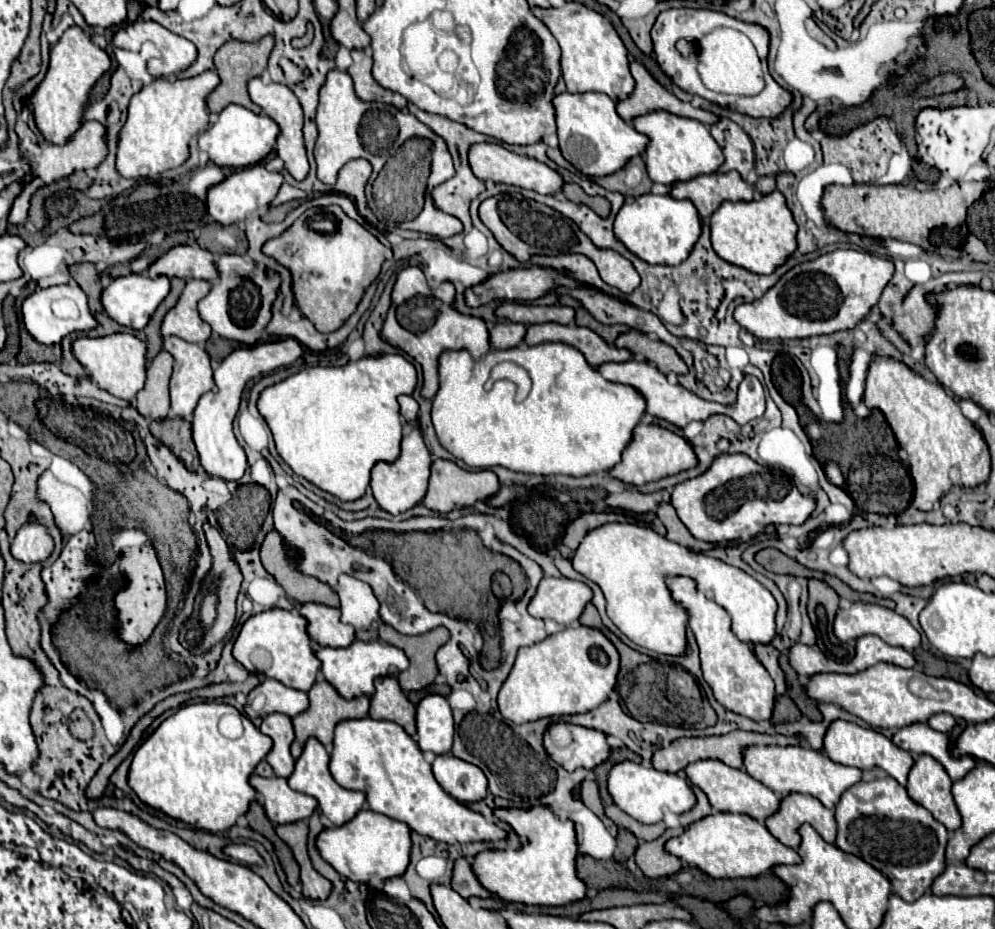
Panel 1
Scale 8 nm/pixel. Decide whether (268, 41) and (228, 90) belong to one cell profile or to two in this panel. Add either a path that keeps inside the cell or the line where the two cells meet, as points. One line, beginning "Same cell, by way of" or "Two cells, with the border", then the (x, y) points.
Same cell, by way of (246, 68)

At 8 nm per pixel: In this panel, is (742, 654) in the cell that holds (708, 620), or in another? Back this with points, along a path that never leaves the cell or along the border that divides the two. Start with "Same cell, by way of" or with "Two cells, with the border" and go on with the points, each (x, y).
Same cell, by way of (724, 635)

